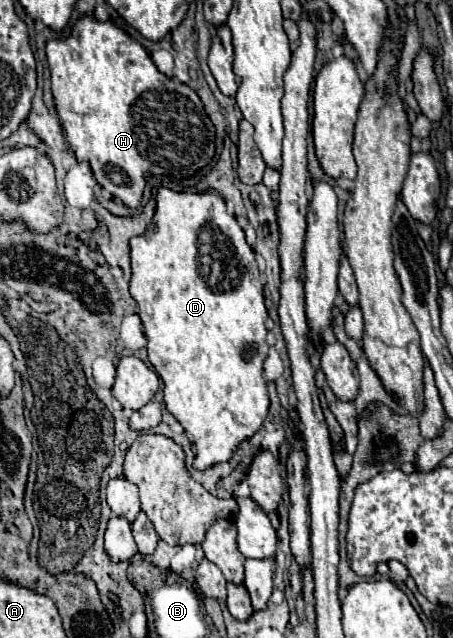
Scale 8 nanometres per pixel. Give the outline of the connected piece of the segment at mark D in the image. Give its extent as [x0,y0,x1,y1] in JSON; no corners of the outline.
[130,186,270,470]

